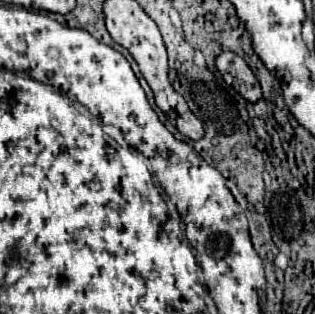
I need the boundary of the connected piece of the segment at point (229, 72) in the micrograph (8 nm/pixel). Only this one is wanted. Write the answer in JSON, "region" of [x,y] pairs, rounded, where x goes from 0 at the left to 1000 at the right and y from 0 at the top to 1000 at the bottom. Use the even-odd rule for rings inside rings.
{"region":[[[705,166],[686,185],[686,210],[705,229],[717,268],[730,268],[787,325],[819,325],[832,312],[825,268],[787,204],[743,166]]]}

